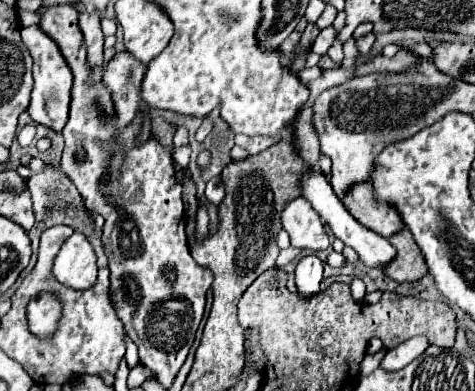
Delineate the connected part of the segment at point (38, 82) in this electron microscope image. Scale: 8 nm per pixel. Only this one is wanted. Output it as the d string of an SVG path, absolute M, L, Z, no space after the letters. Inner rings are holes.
M38 25L22 27L22 41L30 49L30 55L34 59L34 87L30 93L30 105L28 105L28 115L32 121L62 133L66 121L68 121L68 105L70 105L70 89L72 89L72 71L62 57L58 45L54 43L52 37L48 37Z

